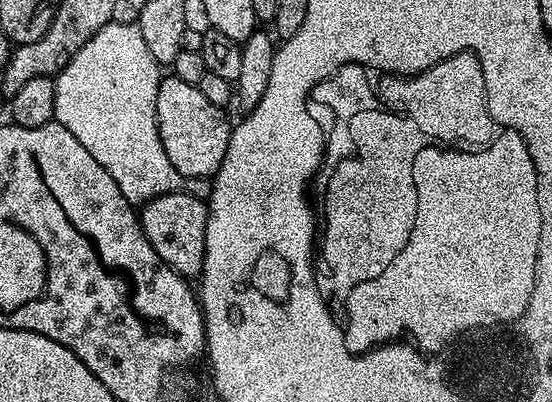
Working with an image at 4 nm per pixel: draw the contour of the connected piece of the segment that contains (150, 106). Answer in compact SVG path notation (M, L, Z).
M117 23L101 27L69 64L61 70L54 78L55 82L55 121L64 125L109 171L113 183L125 195L125 199L132 205L139 207L144 203L152 201L155 197L160 197L166 193L178 193L184 188L185 178L179 174L169 163L169 155L165 155L165 147L161 143L161 135L157 127L157 91L161 80L161 66L157 59L153 59L153 54L149 52L149 47L141 35L138 24Z

